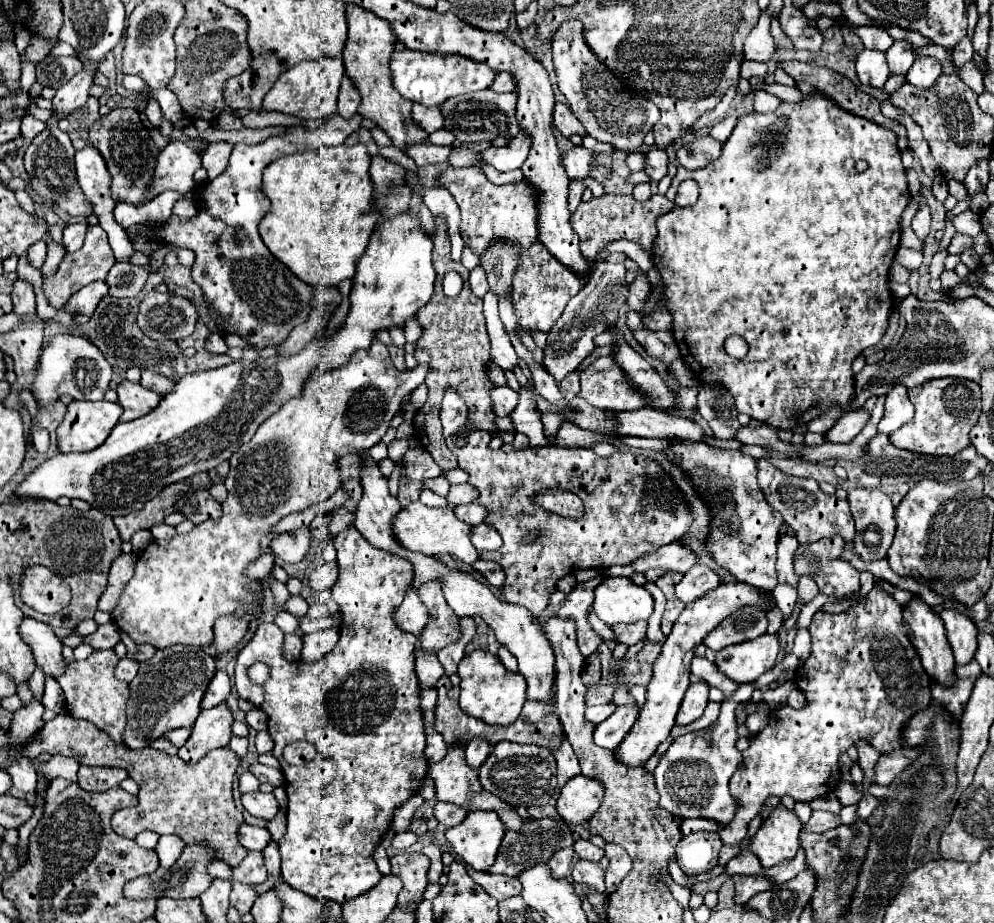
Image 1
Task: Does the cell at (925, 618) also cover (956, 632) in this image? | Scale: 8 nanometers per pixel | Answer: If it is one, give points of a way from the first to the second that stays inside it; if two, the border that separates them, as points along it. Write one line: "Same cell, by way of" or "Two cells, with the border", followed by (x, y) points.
Two cells, with the border (939, 614), (939, 616), (942, 618), (942, 621), (944, 622), (947, 640), (949, 641), (950, 649), (952, 650), (956, 664)

